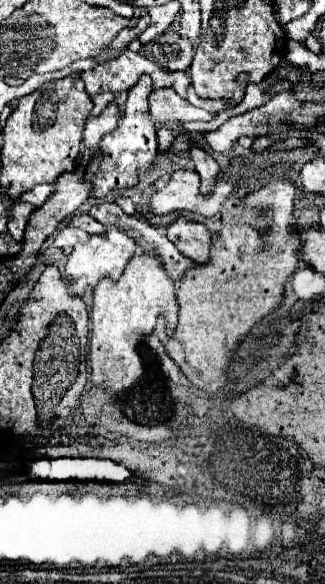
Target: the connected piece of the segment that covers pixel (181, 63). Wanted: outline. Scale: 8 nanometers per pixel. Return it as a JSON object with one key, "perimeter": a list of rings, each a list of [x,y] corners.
{"perimeter":[[[163,33],[153,43],[153,59],[169,71],[187,71],[193,59],[193,47],[177,33]]]}

